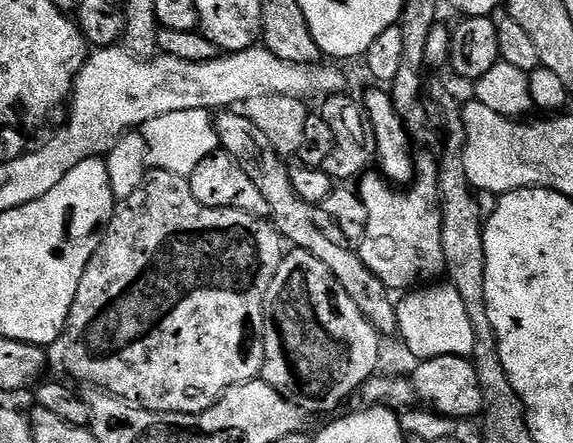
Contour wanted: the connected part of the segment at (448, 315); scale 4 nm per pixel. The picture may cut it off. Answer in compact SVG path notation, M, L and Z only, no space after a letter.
M436 282L401 296L404 297L401 300L399 297L396 304L396 331L398 340L408 347L410 355L419 357L421 354L447 354L471 358L476 341L474 326L470 323L470 314L466 314L462 297L452 284Z

